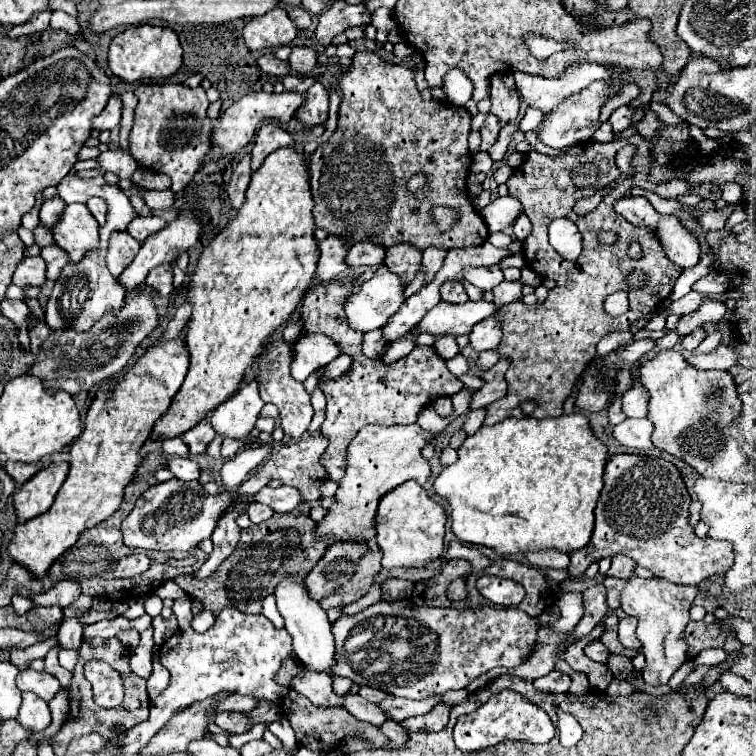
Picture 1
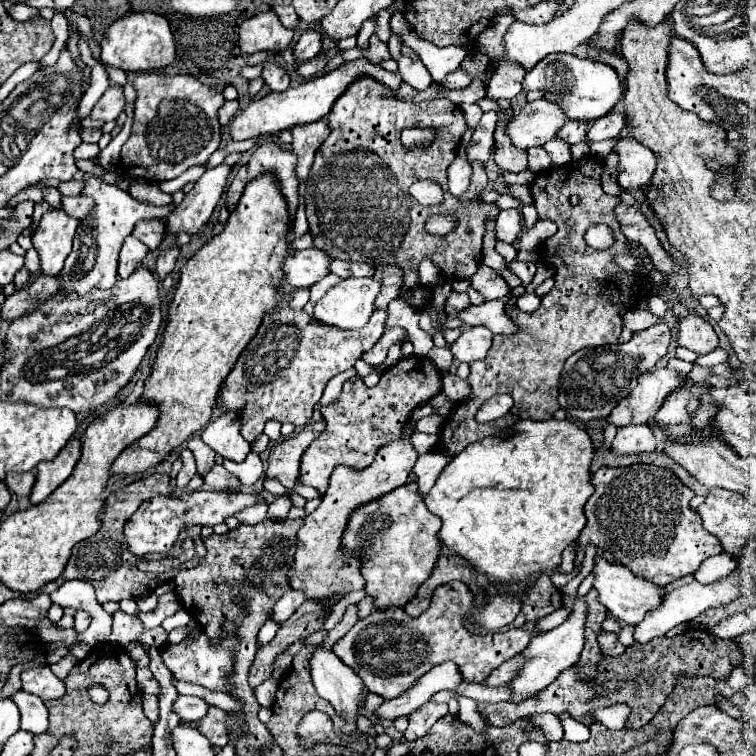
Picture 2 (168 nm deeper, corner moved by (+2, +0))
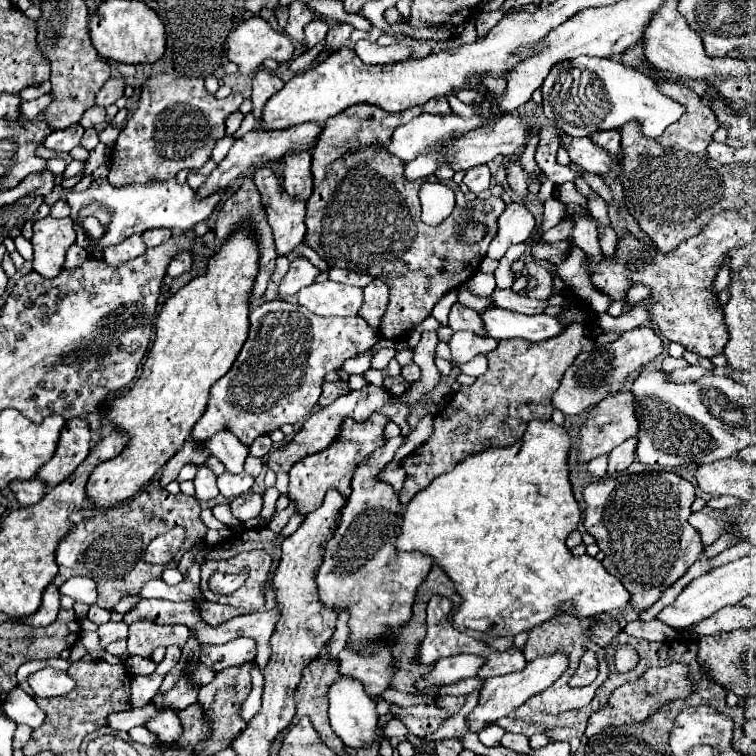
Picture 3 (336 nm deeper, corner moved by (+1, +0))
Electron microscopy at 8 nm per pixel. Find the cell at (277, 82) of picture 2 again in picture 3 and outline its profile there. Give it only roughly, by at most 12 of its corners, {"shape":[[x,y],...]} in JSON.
{"shape":[[255,73],[251,99],[253,115],[261,123],[265,105],[281,87],[277,75]]}

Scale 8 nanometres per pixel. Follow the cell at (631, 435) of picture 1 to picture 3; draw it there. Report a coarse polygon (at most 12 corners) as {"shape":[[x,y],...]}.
{"shape":[[631,437],[609,453],[607,475],[625,471],[635,461]]}

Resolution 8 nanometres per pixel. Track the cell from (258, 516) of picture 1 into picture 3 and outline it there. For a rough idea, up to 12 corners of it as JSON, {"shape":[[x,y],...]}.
{"shape":[[259,493],[235,497],[231,505],[239,521],[259,517]]}

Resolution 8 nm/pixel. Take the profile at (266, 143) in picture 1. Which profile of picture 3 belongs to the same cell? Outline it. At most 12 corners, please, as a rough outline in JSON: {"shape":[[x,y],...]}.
{"shape":[[271,169],[255,171],[277,255],[305,237],[305,201],[281,193]]}

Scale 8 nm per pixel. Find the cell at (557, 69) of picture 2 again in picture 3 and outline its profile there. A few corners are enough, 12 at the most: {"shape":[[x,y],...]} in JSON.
{"shape":[[615,59],[557,63],[543,111],[567,137],[639,121],[657,139],[685,107]]}

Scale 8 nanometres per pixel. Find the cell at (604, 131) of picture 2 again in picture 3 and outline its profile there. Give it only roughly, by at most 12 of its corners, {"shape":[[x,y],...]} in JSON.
{"shape":[[597,131],[591,141],[613,157],[621,153],[617,131]]}

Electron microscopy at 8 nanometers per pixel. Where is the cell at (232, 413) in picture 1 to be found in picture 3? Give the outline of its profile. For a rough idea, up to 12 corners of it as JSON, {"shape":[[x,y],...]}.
{"shape":[[219,431],[205,447],[227,473],[243,471],[249,449],[235,435]]}

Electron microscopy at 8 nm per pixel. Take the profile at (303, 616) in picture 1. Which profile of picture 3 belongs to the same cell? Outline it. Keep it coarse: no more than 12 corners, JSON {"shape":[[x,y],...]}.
{"shape":[[355,679],[329,689],[329,721],[353,749],[385,739],[375,701]]}

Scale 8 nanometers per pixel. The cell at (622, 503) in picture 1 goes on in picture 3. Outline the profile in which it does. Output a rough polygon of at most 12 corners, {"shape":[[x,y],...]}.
{"shape":[[637,473],[585,487],[603,567],[649,609],[703,551],[693,485]]}

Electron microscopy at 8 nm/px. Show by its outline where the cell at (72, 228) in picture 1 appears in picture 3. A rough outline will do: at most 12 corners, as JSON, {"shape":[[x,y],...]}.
{"shape":[[71,217],[37,219],[33,269],[59,275],[75,241]]}

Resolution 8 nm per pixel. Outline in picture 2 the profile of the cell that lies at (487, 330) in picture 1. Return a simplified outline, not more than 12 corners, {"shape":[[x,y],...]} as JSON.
{"shape":[[470,327],[456,339],[458,361],[484,359],[492,333]]}

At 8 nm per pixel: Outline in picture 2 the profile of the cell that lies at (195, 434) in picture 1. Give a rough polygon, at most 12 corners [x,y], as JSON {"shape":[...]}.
{"shape":[[198,435],[190,437],[186,447],[194,453],[198,471],[214,465],[214,449]]}

